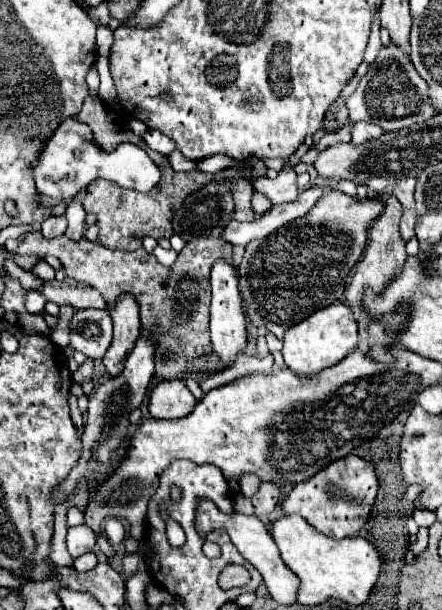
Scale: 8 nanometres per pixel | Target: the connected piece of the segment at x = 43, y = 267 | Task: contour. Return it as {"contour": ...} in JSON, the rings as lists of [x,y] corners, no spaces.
{"contour":[[[40,261],[40,263],[32,269],[32,273],[38,275],[40,279],[44,279],[44,281],[52,281],[52,279],[54,279],[54,269],[52,269],[46,261]]]}

